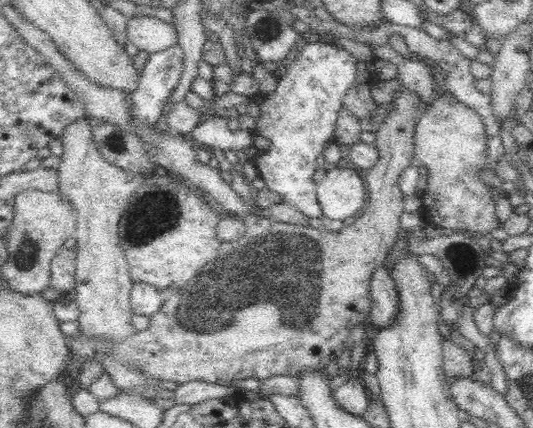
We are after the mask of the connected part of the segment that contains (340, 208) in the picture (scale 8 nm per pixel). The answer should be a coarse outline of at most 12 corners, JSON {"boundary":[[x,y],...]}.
{"boundary":[[331,167],[317,183],[325,217],[358,216],[367,192],[358,169]]}

